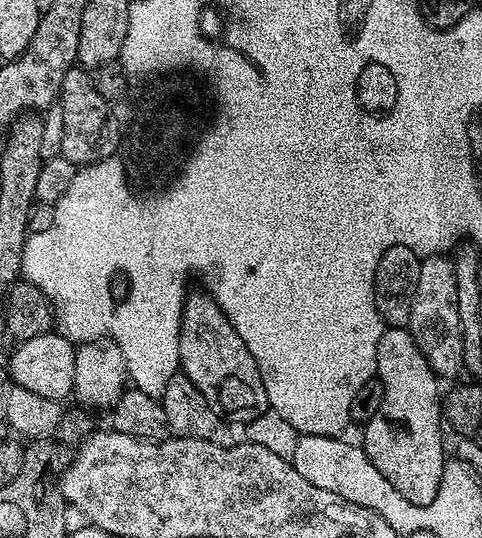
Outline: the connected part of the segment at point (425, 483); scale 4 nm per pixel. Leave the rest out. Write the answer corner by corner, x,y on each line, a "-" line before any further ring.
385,326
378,341
376,375
384,384
382,405
378,405
378,413
363,424
363,451
407,501
419,507
429,505
440,488
446,462
442,390
438,376
430,369
426,357
422,357
422,351
414,345
407,326

